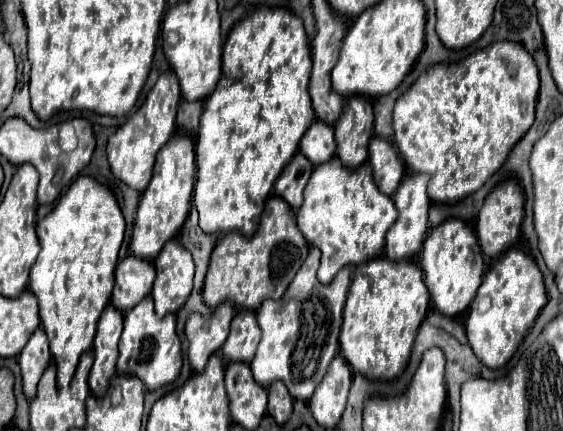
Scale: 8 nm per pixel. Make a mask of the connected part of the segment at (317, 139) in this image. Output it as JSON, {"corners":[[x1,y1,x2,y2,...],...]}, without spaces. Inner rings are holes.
{"corners":[[316,120,300,140,300,152,314,164,324,164,334,158,334,128]]}

